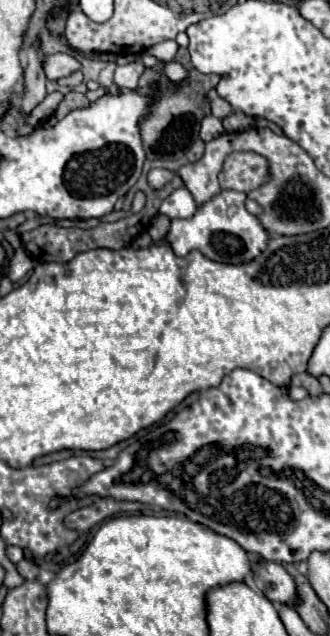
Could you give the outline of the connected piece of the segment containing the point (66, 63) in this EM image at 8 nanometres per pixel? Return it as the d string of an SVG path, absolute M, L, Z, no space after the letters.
M54 54L54 56L42 58L42 70L44 70L48 80L58 80L62 76L68 76L78 68L80 68L78 60L68 56L68 54Z

